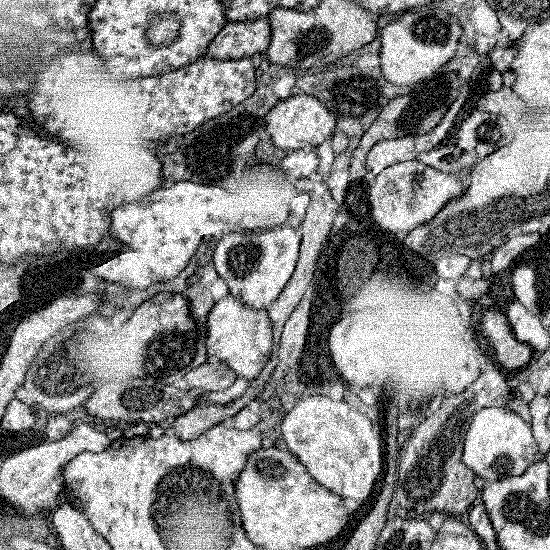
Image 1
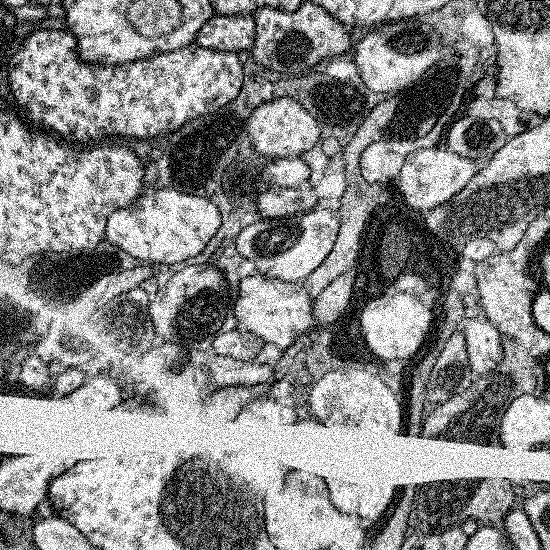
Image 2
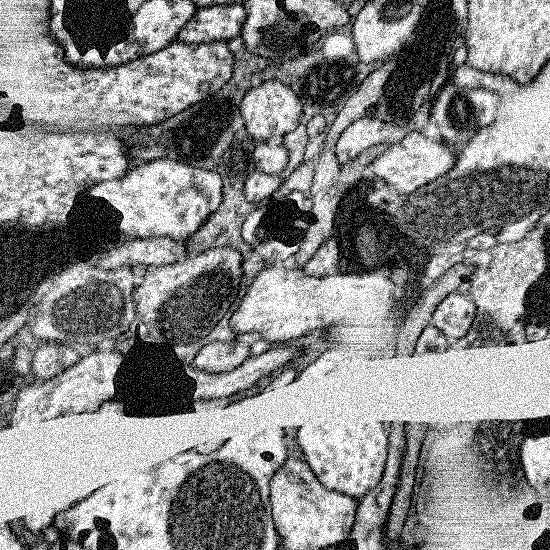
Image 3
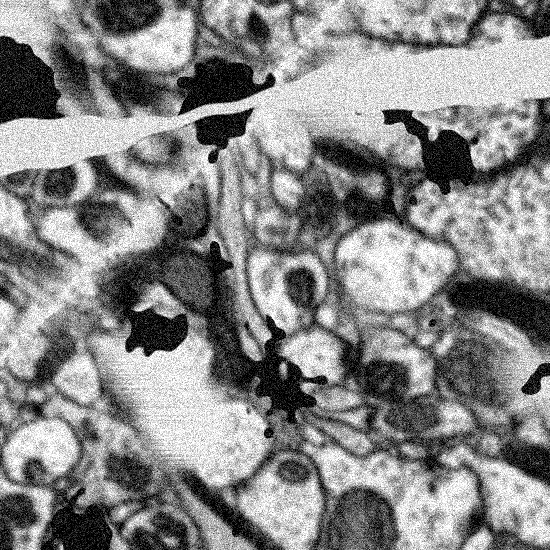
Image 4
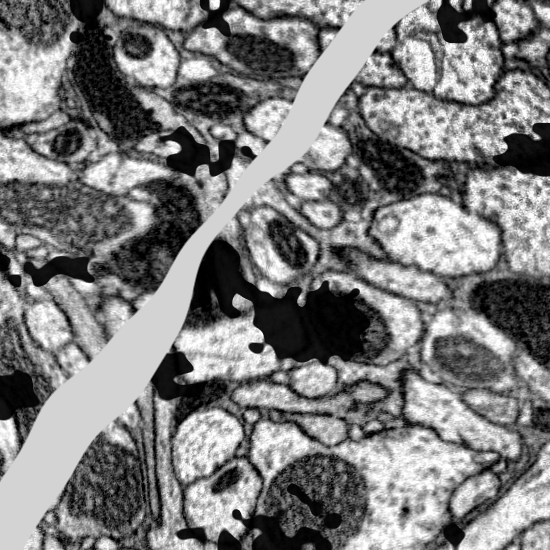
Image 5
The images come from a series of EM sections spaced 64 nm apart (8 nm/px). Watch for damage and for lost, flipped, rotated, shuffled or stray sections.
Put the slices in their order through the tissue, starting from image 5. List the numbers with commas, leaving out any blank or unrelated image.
5, 3, 2, 1, 4

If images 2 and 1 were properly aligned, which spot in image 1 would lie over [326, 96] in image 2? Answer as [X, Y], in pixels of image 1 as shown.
[342, 89]

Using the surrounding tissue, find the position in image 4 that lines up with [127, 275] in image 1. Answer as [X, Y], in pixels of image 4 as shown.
[407, 298]

